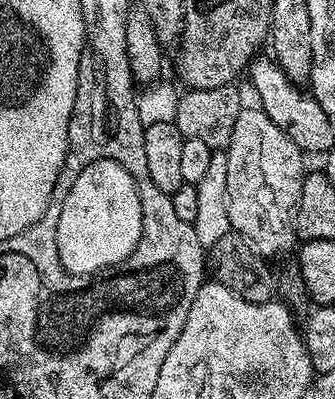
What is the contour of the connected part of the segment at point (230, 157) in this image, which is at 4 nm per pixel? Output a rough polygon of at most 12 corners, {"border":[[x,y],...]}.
{"border":[[260,106],[227,149],[229,226],[274,258],[298,243],[301,151]]}

